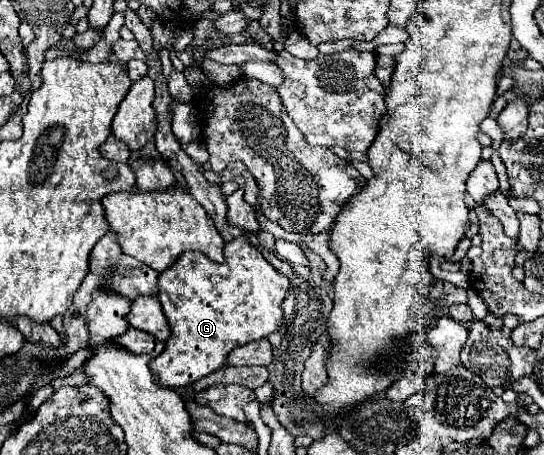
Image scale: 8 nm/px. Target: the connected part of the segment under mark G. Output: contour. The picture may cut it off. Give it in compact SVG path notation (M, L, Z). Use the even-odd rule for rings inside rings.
M246 236L234 238L226 244L226 260L222 264L212 262L206 254L200 252L184 252L180 258L160 274L158 280L158 300L162 304L164 316L170 324L170 338L166 340L166 348L158 358L152 358L150 368L158 376L156 382L166 388L178 388L194 384L196 380L216 372L224 366L226 356L232 348L244 346L252 340L264 338L278 330L282 320L282 300L288 294L290 278L280 274L266 258L264 254L250 244Z

